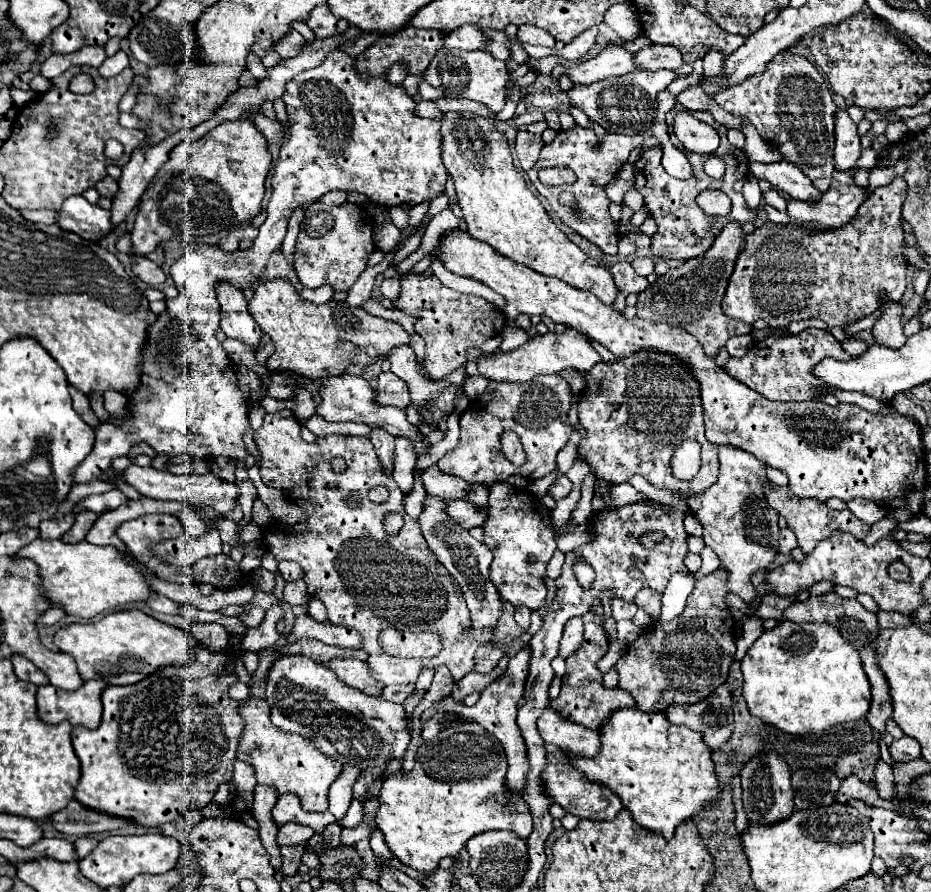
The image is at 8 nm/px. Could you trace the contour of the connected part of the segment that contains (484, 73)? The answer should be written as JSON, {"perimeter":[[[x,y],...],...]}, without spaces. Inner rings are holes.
{"perimeter":[[[440,50],[434,56],[432,64],[428,66],[428,72],[424,72],[424,80],[430,82],[440,92],[444,92],[446,98],[474,100],[488,106],[488,110],[494,114],[498,114],[504,108],[504,86],[508,82],[508,76],[510,74],[506,70],[506,62],[496,60],[490,52],[482,52],[482,50],[474,50],[474,52]]]}

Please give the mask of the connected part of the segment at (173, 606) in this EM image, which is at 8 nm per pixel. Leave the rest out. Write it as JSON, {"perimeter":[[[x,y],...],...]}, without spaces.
{"perimeter":[[[156,592],[146,600],[146,603],[152,610],[166,614],[178,614],[183,606]]]}

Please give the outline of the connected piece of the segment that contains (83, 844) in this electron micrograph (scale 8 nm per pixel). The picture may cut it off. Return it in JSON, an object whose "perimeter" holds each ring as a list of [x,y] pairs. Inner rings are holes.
{"perimeter":[[[78,838],[78,840],[74,842],[76,856],[80,856],[80,860],[82,860],[86,854],[90,854],[90,852],[94,850],[96,844],[98,844],[98,840],[94,840],[94,838]]]}

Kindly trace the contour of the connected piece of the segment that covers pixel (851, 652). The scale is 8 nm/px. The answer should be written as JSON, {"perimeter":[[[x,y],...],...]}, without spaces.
{"perimeter":[[[780,622],[772,630],[764,630],[762,636],[748,648],[740,662],[744,676],[742,696],[752,716],[776,726],[786,734],[810,734],[822,732],[836,724],[860,720],[870,706],[870,682],[864,674],[858,650],[852,648],[832,624],[792,624]]]}

